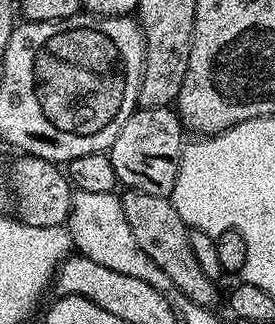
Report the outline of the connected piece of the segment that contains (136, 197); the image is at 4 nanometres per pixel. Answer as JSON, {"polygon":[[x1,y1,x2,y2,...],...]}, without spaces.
{"polygon":[[134,188,122,191,120,197,123,218,127,218,127,226,131,226,131,234,135,234,135,242,139,242,143,254,147,254,151,258,151,262,155,262,155,266,159,266,159,270,163,270,163,274,167,274,167,278,171,278,173,288,181,291,182,297,204,308,213,308,216,305,218,285,211,278,207,278,207,274,203,274,203,268,196,261,195,252,191,250,191,238,189,237,191,230,183,222,183,218,179,218,172,199,159,194,143,194,143,190]]}

